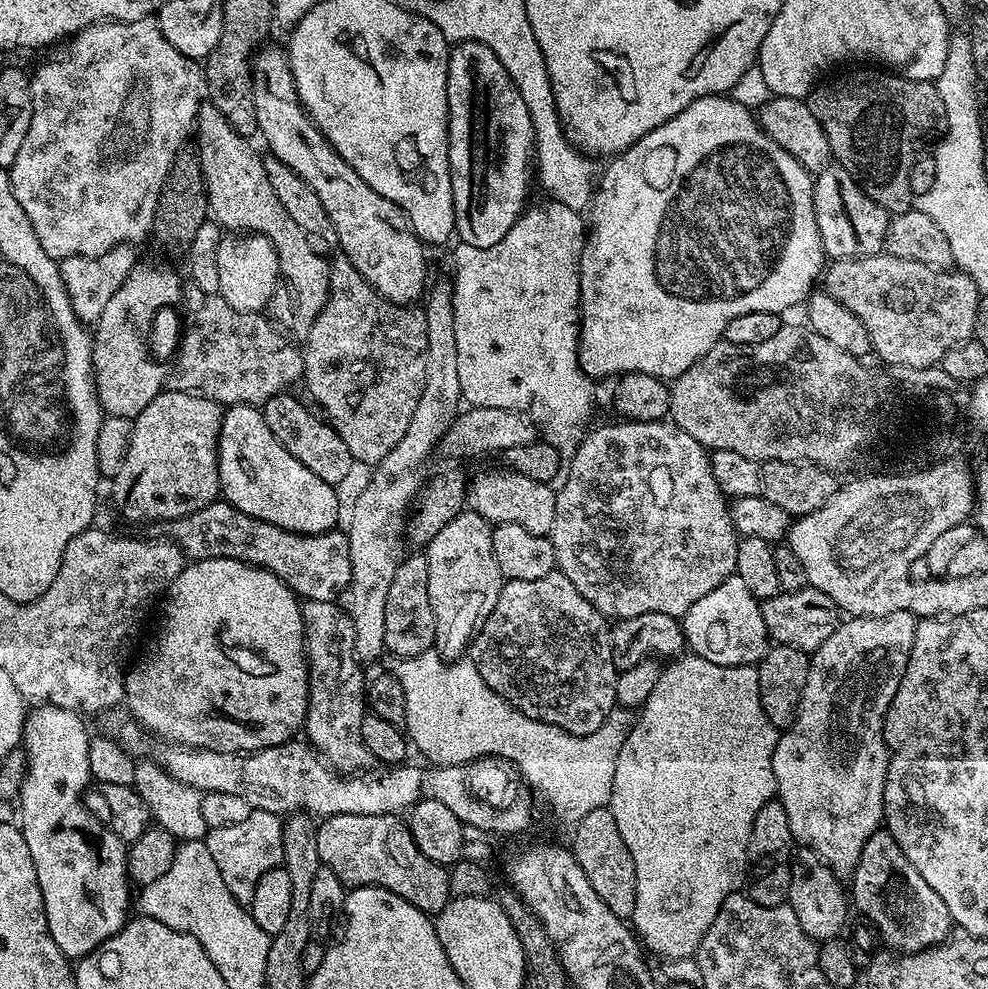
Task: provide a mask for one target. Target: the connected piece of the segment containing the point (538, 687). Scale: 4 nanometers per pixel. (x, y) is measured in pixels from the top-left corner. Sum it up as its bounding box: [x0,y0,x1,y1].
[470,570,618,736]

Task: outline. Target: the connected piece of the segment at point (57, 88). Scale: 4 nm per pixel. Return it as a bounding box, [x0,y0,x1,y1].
[10,18,205,262]

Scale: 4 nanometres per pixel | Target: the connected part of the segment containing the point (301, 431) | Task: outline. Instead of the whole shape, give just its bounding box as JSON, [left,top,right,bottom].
[262,395,354,486]

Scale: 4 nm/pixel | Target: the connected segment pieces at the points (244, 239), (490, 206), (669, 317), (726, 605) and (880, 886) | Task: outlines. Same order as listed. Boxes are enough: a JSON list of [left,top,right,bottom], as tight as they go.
[[218,234,280,313],[448,40,535,248],[580,94,826,382],[684,576,770,665],[850,830,954,954]]

